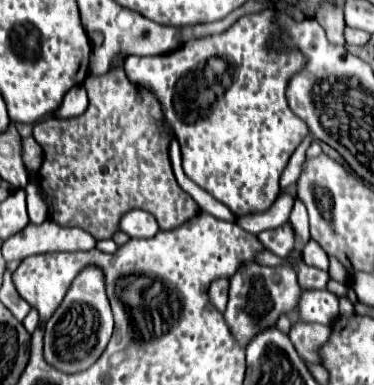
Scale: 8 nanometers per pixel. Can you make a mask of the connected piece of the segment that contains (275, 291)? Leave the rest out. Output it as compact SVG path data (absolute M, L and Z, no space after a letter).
M293 249L287 257L287 263L277 267L263 267L257 263L243 263L237 273L231 277L229 287L229 303L225 309L225 321L231 327L239 345L247 345L259 331L269 325L275 325L281 313L293 313L297 299L301 295L301 287L297 283L295 263L301 261L301 249Z

